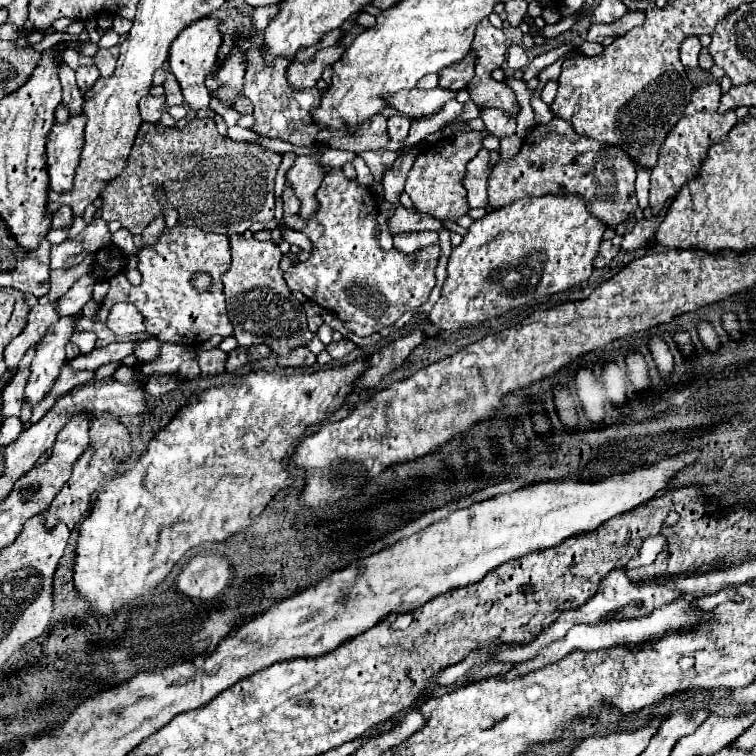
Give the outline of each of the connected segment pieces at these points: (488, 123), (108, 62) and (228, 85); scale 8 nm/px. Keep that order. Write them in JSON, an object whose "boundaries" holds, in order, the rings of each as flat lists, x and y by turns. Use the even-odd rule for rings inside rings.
{"boundaries":[[[479,108,479,116,481,120,485,122,485,128,497,136,497,138,503,138,503,136,511,136,515,134,515,118,505,112,505,110,497,110,497,108]],[[119,46,99,48,97,50,97,54,95,54,95,66,99,68,101,76,111,76,113,74,117,58,119,58]],[[231,50,225,64,221,66,221,72,217,72,217,80,223,84,223,88,217,90,217,98,225,106,233,106,233,102,241,96,241,82,245,74,245,54,241,50]]]}

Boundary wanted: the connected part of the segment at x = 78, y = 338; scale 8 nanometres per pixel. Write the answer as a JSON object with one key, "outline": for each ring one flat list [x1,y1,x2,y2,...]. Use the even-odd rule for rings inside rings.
{"outline":[[73,332,71,340,79,346,81,352,91,352,95,348,95,340,97,336,93,332]]}

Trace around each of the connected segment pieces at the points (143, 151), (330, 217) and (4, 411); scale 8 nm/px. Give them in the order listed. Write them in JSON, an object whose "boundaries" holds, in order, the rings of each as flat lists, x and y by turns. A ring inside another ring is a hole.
{"boundaries":[[[201,118,189,120,183,130,165,128,161,124,141,124,135,144,131,148,129,168,125,168,125,172,117,180,113,180,113,184,109,184,105,196,101,196,105,202,101,210,101,218,107,222,117,220,131,234,141,234,155,218,165,216,163,206,155,200,155,192,163,188,165,198,177,208,179,224,199,226,205,232,243,234,255,222,273,220,273,210,275,210,273,184,275,184,277,168,281,164,281,154,267,150,255,142,233,142,231,138,225,136,221,138,215,136,213,140,209,140,207,128,209,128,207,122]],[[333,168,323,178,321,188,317,190,317,202,319,202,319,210,307,220,301,218,299,216,299,208,301,208,299,198,285,184,283,226,303,232,313,244,311,256,305,262,295,262,289,270,283,272,283,278,291,290,305,294,309,300,317,302,321,308,335,312,343,320,345,328,357,336,375,334,381,328,395,324,395,320,399,320,405,312,415,310,427,302,429,292,435,286,435,268,441,258,441,244,439,242,435,242,427,248,421,248,413,254,403,254,395,248,391,248,387,252,381,250,379,230,377,230,377,214,379,214,377,196,373,194,371,188,361,188,357,184,357,180,349,180,341,168]],[[35,346,29,348,29,352,25,354,25,358,19,364,19,370,15,374,15,378,11,380,11,384,7,388,3,388,1,398,3,398,3,406,1,406,1,416,9,418,9,416,19,416,21,412,21,404,23,404,23,390,25,384,29,380,29,366,31,360,35,356]]]}

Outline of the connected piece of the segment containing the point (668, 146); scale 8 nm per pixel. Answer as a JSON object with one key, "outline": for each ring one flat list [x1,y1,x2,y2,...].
{"outline":[[707,82,707,84,697,86,691,94,691,102,687,104,681,120,667,134,667,138,659,150,657,164,651,170,651,190,649,190,651,200,649,202,651,202,651,210,655,216,665,208,667,198,675,196,681,190,681,186,699,172,709,146,717,140,723,140,729,134,729,130,733,128,733,124,737,123,736,108,732,108,725,114,717,112,719,98,721,98,719,82]]}

